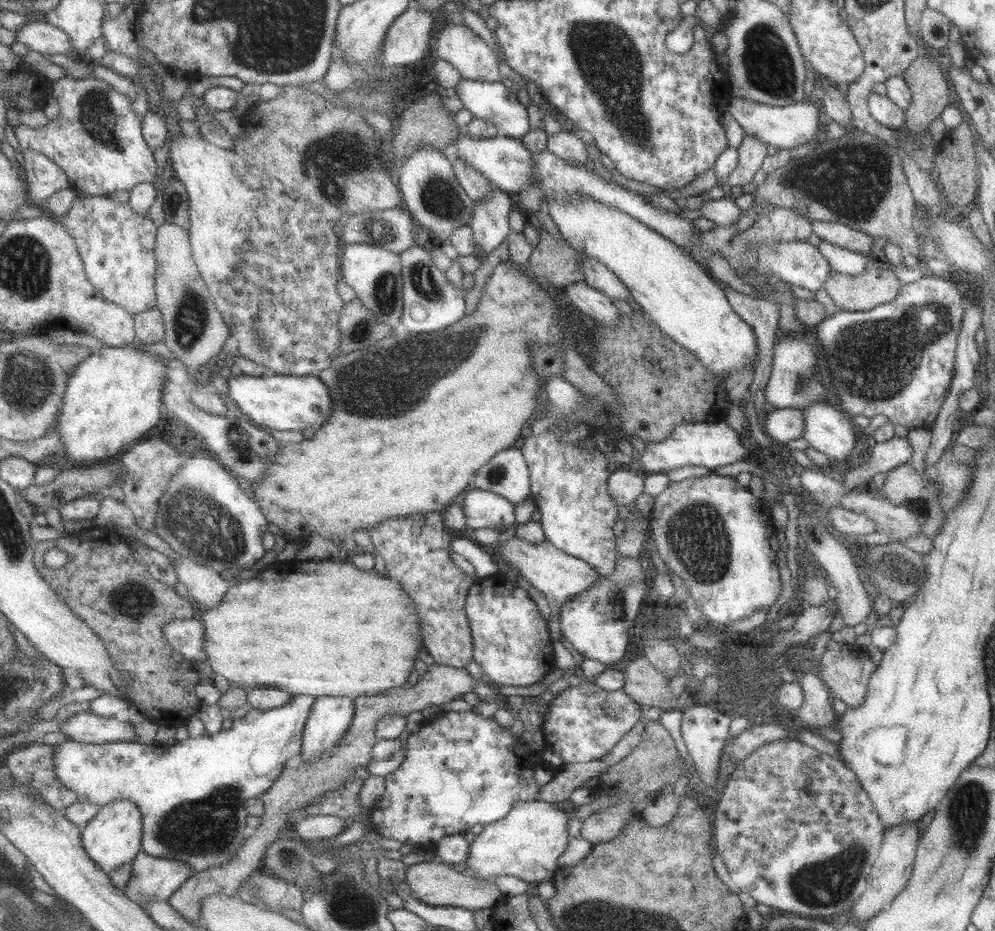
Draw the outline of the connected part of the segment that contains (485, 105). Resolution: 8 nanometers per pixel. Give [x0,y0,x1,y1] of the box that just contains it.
[452,77,531,139]

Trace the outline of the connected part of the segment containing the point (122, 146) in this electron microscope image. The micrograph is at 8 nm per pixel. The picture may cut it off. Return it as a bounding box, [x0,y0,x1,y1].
[13,76,158,196]

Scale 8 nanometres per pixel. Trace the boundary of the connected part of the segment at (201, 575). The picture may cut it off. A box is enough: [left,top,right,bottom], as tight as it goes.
[172,555,233,611]

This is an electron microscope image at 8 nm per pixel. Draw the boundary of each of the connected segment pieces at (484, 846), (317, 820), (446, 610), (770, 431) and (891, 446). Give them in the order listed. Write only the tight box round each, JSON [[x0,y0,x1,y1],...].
[[465,800,569,882],[296,815,347,841],[367,511,476,668],[762,408,803,443],[843,431,911,489]]

